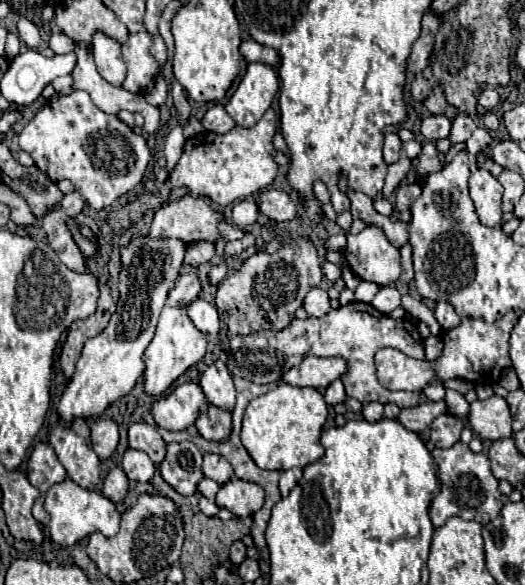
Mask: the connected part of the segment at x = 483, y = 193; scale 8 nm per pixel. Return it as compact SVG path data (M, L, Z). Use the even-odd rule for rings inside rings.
M473 169L469 177L469 193L475 203L475 211L479 221L487 227L499 229L501 227L501 183L485 169Z

